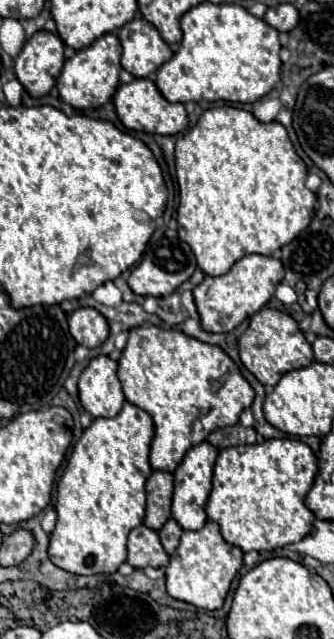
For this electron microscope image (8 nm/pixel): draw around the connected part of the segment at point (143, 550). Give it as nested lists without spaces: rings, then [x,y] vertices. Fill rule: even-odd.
[[[139,525],[129,533],[127,549],[129,549],[127,563],[131,563],[137,569],[169,565],[169,555],[165,553],[157,531],[145,525]]]

